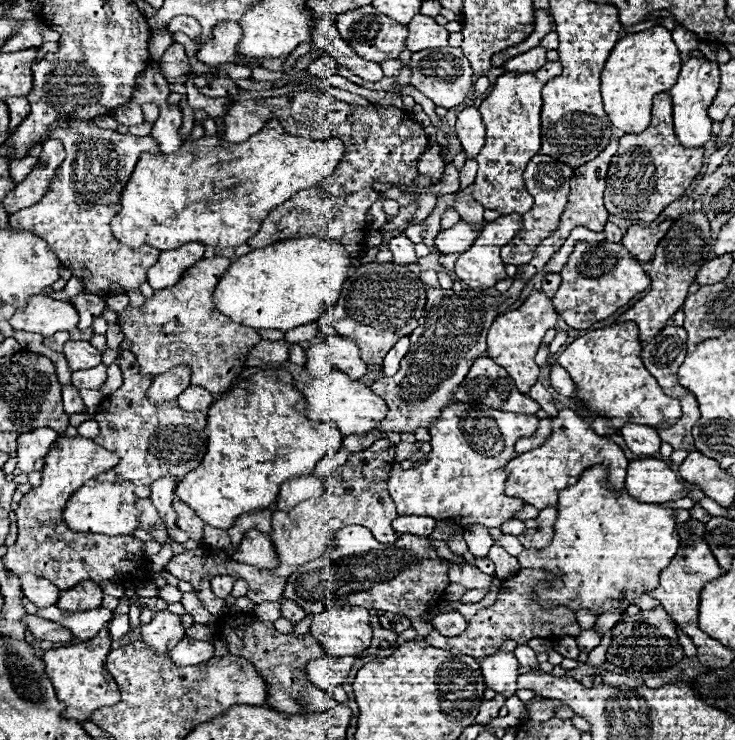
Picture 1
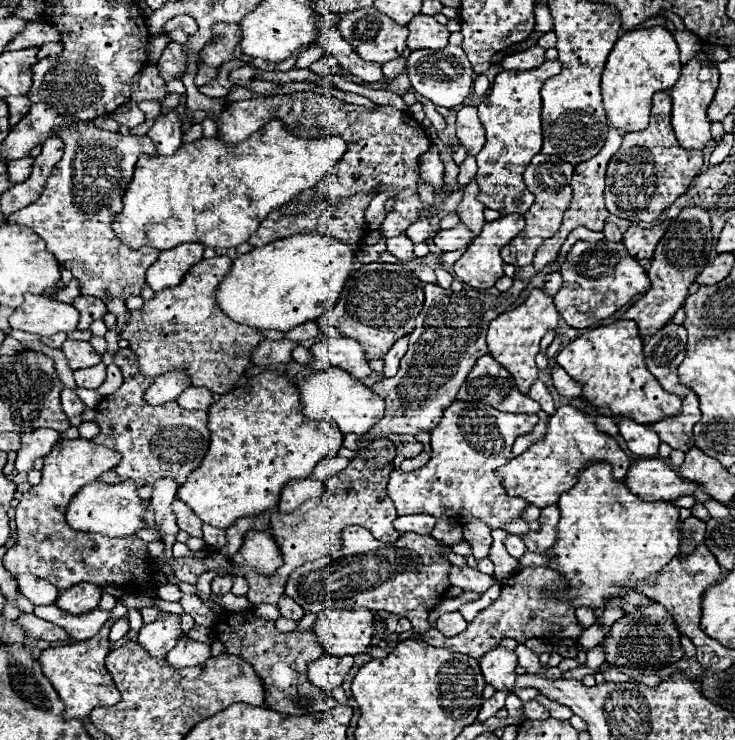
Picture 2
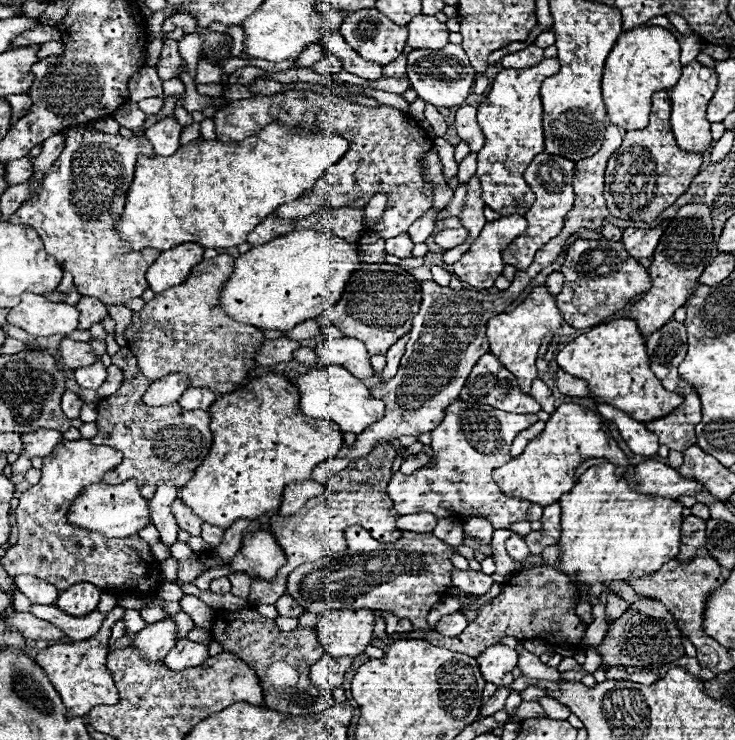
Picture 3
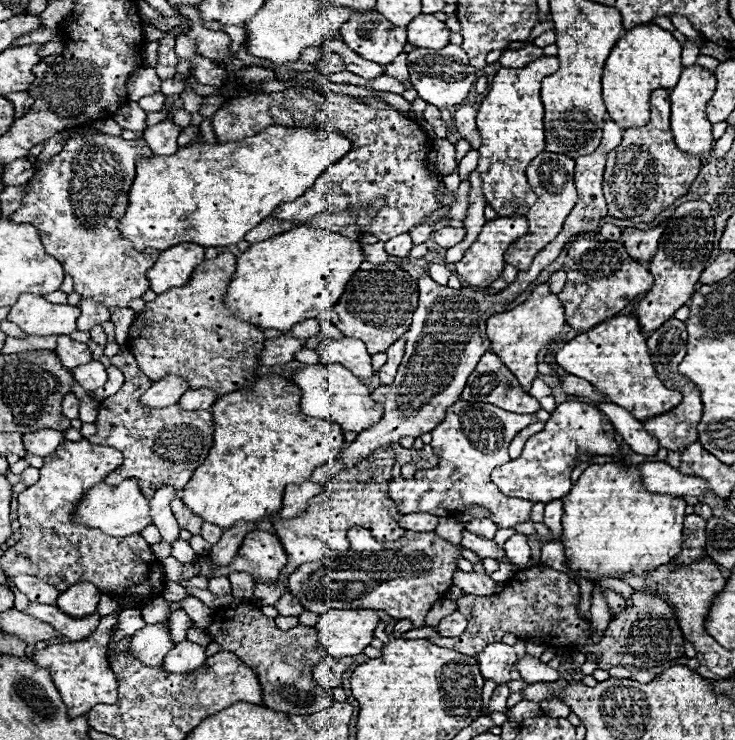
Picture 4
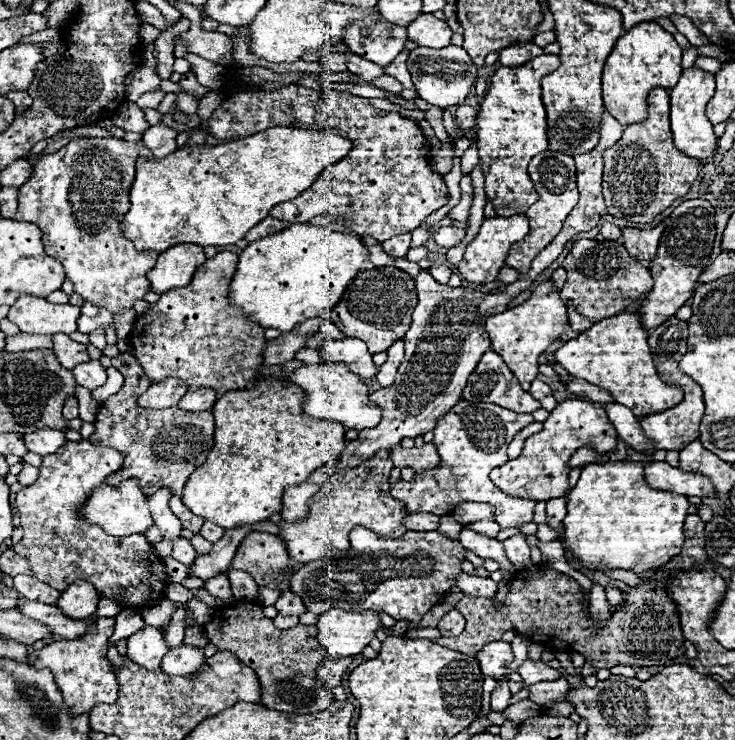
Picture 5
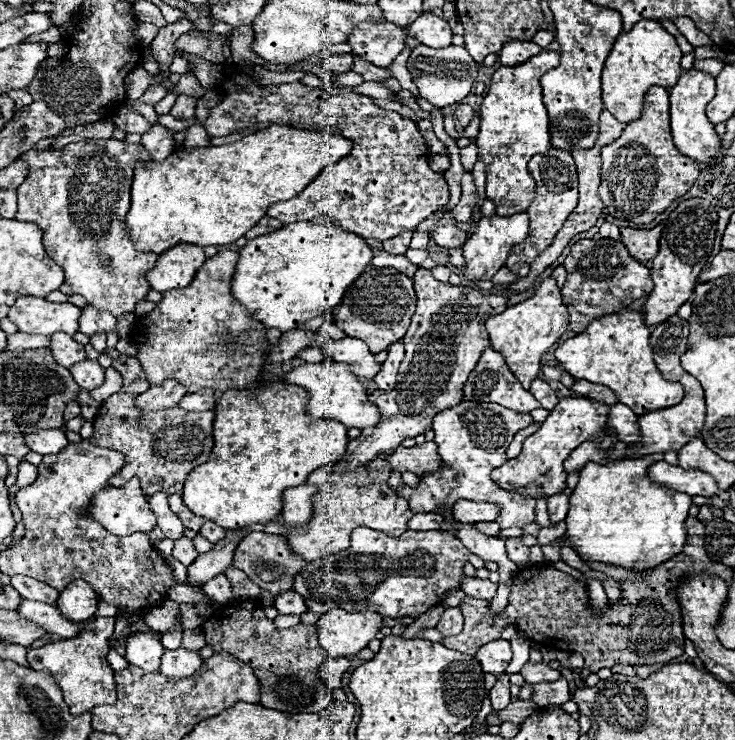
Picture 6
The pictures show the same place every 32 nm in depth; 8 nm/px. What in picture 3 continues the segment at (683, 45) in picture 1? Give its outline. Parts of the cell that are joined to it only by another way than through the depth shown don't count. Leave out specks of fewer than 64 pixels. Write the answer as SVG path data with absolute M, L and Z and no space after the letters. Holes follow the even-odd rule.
M682 36L680 40L680 46L682 46L682 64L688 66L690 62L696 60L696 56L700 54L700 48L702 48L702 42L696 38L696 36Z

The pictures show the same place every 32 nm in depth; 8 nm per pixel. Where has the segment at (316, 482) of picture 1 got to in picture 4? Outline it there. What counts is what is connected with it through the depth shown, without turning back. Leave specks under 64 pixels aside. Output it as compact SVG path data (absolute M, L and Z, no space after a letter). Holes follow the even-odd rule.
M302 482L302 484L290 484L286 486L286 492L284 492L284 506L280 510L280 518L296 518L298 514L302 514L306 510L306 502L320 494L322 492L322 486L320 484L314 484L314 482Z

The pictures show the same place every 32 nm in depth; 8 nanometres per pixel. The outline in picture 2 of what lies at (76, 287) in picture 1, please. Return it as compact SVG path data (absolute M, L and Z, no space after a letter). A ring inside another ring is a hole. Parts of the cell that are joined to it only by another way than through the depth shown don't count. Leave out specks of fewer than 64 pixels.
M72 279L67 287L58 292L57 300L72 304L75 298L80 294L79 284L76 282L76 280Z

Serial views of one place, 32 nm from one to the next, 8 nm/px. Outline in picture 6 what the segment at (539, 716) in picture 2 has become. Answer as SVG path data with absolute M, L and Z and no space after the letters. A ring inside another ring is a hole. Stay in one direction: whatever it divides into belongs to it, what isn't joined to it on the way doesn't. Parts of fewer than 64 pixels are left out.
M516 700L510 702L504 710L494 712L502 722L514 722L514 724L522 724L526 716L530 716L534 710L538 710L538 706L532 700Z

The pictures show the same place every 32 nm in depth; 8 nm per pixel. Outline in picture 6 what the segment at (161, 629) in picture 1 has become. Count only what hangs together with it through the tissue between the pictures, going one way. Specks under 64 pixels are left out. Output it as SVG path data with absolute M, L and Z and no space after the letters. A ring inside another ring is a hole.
M150 630L148 632L138 632L128 638L126 644L126 660L132 666L138 666L146 672L158 672L160 658L164 654L164 646L160 644L160 638L156 638Z

